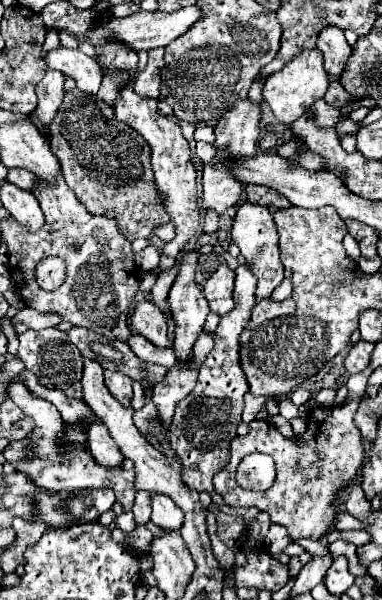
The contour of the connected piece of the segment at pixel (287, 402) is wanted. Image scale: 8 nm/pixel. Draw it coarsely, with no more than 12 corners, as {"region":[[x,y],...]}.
{"region":[[290,398],[280,402],[280,414],[286,420],[298,416],[298,406]]}

